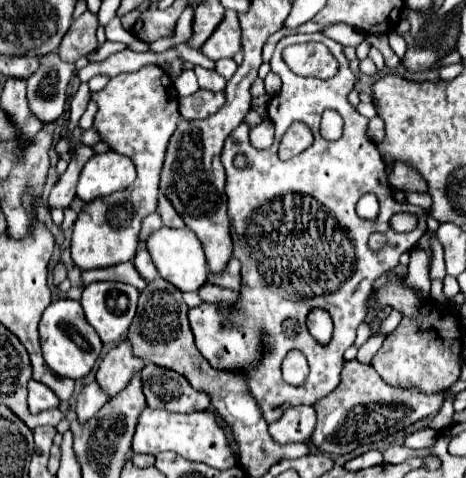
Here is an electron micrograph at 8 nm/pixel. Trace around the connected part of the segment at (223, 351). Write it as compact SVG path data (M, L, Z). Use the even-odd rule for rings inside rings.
M322 33L288 35L276 45L270 61L272 71L282 79L280 92L270 99L267 107L275 127L274 145L256 153L248 143L250 127L240 123L240 127L228 135L222 149L230 235L234 243L232 255L242 263L240 299L232 305L202 303L188 311L196 347L202 357L218 371L238 371L248 377L248 391L260 405L268 425L276 423L286 409L314 405L336 389L344 365L342 355L354 345L356 327L368 315L374 281L390 273L400 263L400 255L412 251L428 229L426 211L422 207L410 203L400 205L390 193L384 161L376 145L366 137L368 119L348 101L356 77L348 67L344 47L336 43L340 71L328 81L298 77L284 63L282 51L288 45L308 41L330 43ZM326 109L338 111L344 119L344 135L338 141L324 141L320 137L320 117ZM294 121L304 121L310 127L314 142L298 157L280 161L280 139ZM236 155L246 157L246 169L230 165ZM366 193L378 197L380 213L376 219L362 219L356 213L356 203ZM396 211L416 213L420 219L418 227L412 233L394 233L388 219ZM368 233L384 233L384 249L372 251L368 247ZM312 309L328 311L334 321L334 335L328 345L316 343L308 333L306 315ZM290 349L302 351L310 365L308 379L298 387L286 383L280 373L280 363Z

